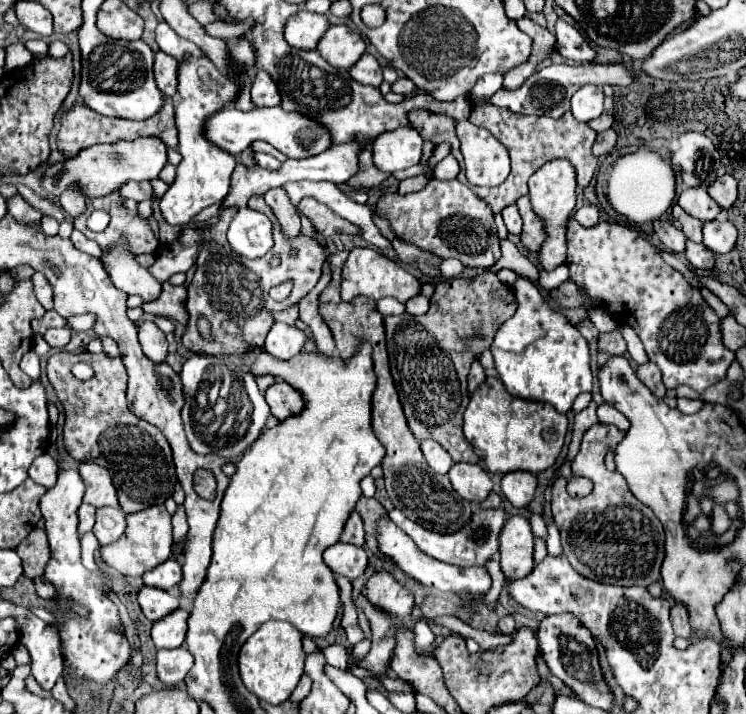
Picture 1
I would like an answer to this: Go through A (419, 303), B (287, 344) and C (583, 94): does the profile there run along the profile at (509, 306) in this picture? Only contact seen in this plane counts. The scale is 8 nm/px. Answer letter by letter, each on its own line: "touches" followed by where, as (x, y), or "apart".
A: touches (419, 314)
B: apart
C: apart

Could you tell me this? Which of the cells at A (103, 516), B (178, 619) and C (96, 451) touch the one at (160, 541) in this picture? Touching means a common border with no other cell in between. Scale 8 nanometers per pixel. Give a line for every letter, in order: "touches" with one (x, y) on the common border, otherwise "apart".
A: touches (120, 536)
B: apart
C: touches (144, 508)

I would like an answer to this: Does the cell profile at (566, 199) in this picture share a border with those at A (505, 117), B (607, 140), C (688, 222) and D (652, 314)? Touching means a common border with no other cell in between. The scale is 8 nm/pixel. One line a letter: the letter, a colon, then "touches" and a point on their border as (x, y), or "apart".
A: touches (554, 160)
B: apart
C: apart
D: touches (566, 239)

